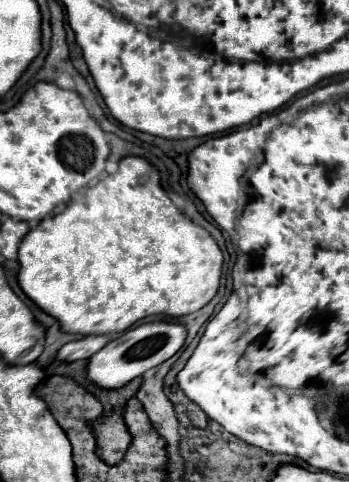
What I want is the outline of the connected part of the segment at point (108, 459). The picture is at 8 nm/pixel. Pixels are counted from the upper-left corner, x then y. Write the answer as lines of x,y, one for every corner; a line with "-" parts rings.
136,377
132,383
108,391
108,389
100,389
96,387
92,381
84,379
82,385
98,397
98,401
104,405
102,415
92,423
94,427
94,437
98,443
98,457
106,463
106,465
116,465
124,459
130,443
132,443
132,435
124,423
124,407
128,403
128,399
132,399
136,395
136,391
140,389
142,377

